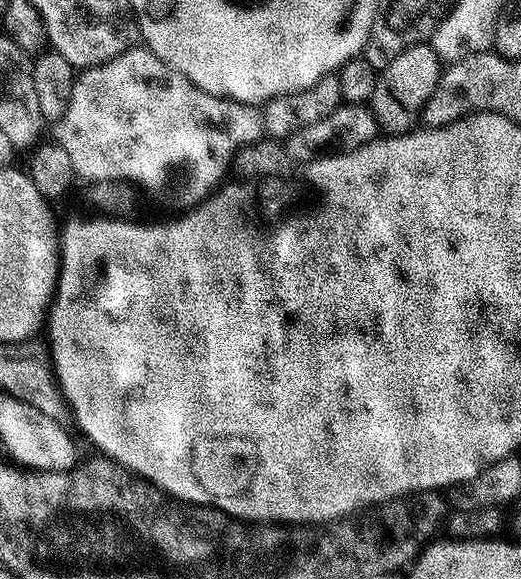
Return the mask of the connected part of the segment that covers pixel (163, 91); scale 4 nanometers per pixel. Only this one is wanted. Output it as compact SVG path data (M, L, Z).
M132 48L105 64L86 67L76 77L75 83L73 84L73 96L69 96L69 108L65 108L65 116L61 116L61 120L57 124L57 130L59 130L57 145L65 148L65 152L69 155L71 169L78 177L80 174L81 177L87 178L86 181L88 183L128 183L138 188L142 193L144 190L157 205L164 206L167 210L179 210L175 212L190 212L199 203L211 197L216 187L224 181L223 173L226 170L228 173L232 169L235 154L238 150L243 146L249 145L251 142L258 142L265 134L262 113L252 103L238 102L232 98L222 98L221 96L210 94L201 88L197 88L197 84L193 84L185 76L181 76L181 72L177 72L169 64L165 64L152 50L146 48L140 48L140 50L138 48Z

